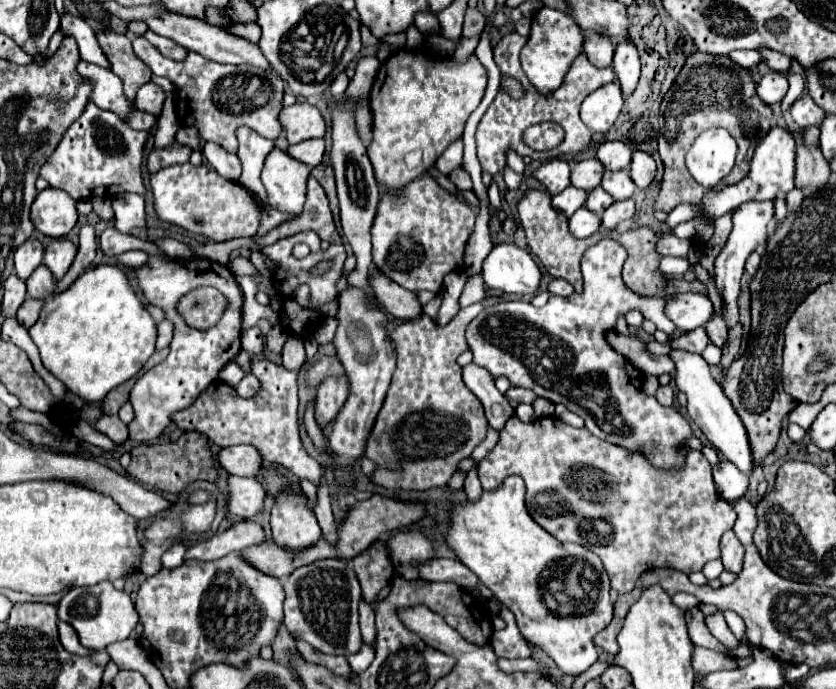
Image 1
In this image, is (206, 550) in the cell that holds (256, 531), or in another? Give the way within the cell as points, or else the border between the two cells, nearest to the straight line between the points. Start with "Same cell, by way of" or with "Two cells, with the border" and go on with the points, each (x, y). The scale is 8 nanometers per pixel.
Same cell, by way of (231, 542)

